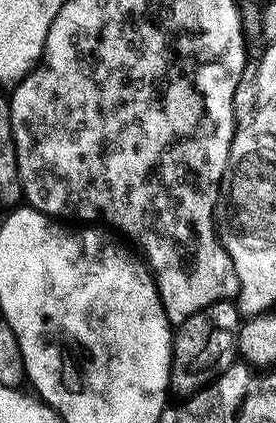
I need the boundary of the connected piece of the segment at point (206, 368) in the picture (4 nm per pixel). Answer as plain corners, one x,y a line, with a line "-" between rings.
221,301
198,309
194,317
186,317
175,328
172,336
172,368
170,387
180,397
192,395
208,386
216,376
237,362
236,338
240,332
242,316
232,301

